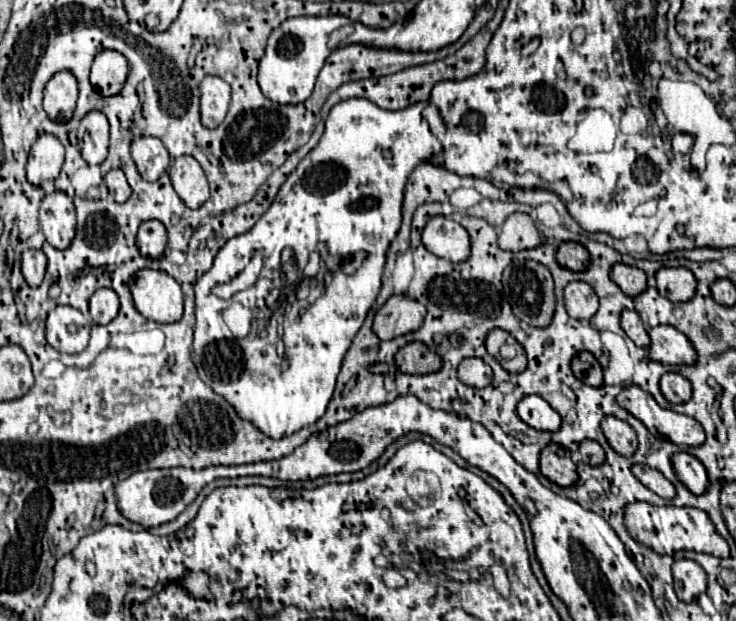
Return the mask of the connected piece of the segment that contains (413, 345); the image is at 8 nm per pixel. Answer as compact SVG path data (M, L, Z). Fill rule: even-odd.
M408 342L396 352L396 366L408 374L430 374L442 368L442 358L424 342Z

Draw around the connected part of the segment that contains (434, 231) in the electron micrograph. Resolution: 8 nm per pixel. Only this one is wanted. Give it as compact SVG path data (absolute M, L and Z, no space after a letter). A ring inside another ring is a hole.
M444 216L430 218L422 232L422 244L432 254L452 262L462 262L470 254L468 232L458 222L448 220Z

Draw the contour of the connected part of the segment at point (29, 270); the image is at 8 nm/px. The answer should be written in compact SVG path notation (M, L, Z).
M30 248L22 252L22 274L28 282L28 286L36 288L42 284L44 274L46 274L46 266L48 266L48 258L46 254L38 248Z

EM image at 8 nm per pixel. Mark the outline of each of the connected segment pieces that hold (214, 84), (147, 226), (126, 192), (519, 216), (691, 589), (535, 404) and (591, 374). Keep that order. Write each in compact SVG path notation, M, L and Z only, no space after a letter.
M206 76L200 82L200 110L202 110L202 124L206 128L216 128L226 112L228 112L228 104L230 104L230 84L226 80L222 80L220 76Z
M146 220L138 230L138 250L148 258L160 258L166 248L166 228L158 220Z
M114 168L106 174L106 184L108 184L108 190L116 202L126 202L128 196L132 194L132 190L126 182L126 176L120 168Z
M522 212L508 216L498 236L498 246L502 250L512 250L512 252L518 252L524 248L536 248L540 242L542 242L542 236L534 220Z
M678 560L672 564L674 590L682 602L694 602L698 594L706 592L706 572L694 560Z
M524 396L518 404L518 416L536 430L558 430L560 414L542 396Z
M578 352L572 358L572 372L584 384L602 386L602 368L600 368L598 360L590 352Z

